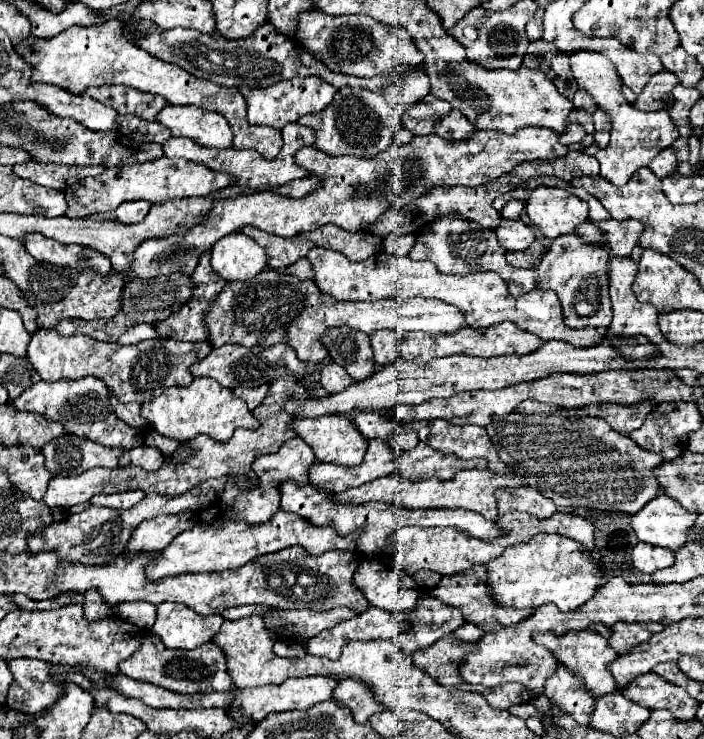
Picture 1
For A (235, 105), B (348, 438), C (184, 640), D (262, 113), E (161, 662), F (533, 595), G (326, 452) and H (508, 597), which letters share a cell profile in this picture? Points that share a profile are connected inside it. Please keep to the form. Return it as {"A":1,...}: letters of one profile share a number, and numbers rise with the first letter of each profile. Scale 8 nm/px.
{"A":1,"B":2,"C":3,"D":4,"E":5,"F":6,"G":2,"H":6}

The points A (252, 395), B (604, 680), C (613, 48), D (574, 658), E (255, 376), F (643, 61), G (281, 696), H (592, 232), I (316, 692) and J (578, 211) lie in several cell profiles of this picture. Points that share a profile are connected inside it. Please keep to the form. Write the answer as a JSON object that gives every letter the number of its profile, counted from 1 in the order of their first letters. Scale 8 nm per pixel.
{"A":1,"B":2,"C":3,"D":2,"E":4,"F":3,"G":5,"H":6,"I":5,"J":7}

